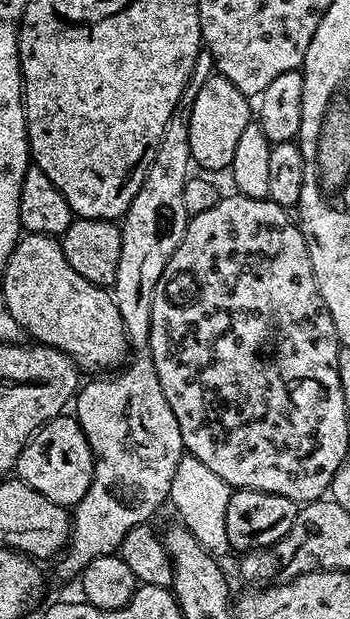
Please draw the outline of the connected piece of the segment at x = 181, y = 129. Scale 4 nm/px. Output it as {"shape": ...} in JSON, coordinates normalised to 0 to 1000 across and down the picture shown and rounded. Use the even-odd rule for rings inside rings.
{"shape":[[[577,79],[560,90],[557,108],[549,110],[537,134],[523,150],[511,153],[511,166],[500,166],[500,179],[489,179],[477,212],[466,212],[454,244],[409,289],[409,302],[397,302],[386,321],[374,321],[374,334],[343,359],[340,438],[329,438],[317,472],[329,496],[340,496],[340,509],[351,509],[351,528],[380,565],[354,595],[314,601],[309,606],[269,607],[277,609],[269,616],[254,616],[246,622],[240,617],[229,624],[214,641],[214,656],[220,654],[214,672],[266,730],[266,772],[260,787],[249,787],[249,800],[237,800],[237,806],[203,829],[197,877],[160,908],[166,910],[163,926],[174,932],[217,934],[260,910],[260,903],[283,903],[309,893],[331,895],[346,885],[351,864],[363,864],[363,858],[374,858],[389,848],[434,843],[431,838],[446,832],[449,821],[486,808],[491,774],[500,772],[503,756],[511,754],[517,740],[531,730],[523,703],[511,696],[511,683],[500,683],[500,664],[489,664],[489,651],[477,651],[477,638],[466,638],[466,625],[449,611],[437,574],[423,561],[431,535],[431,489],[443,483],[443,464],[463,459],[466,431],[477,431],[489,412],[500,412],[500,399],[511,399],[529,368],[540,363],[543,347],[534,334],[523,334],[523,302],[546,284],[540,267],[546,268],[551,260],[540,194],[571,142],[611,120],[611,115],[609,90],[594,81]]]}

